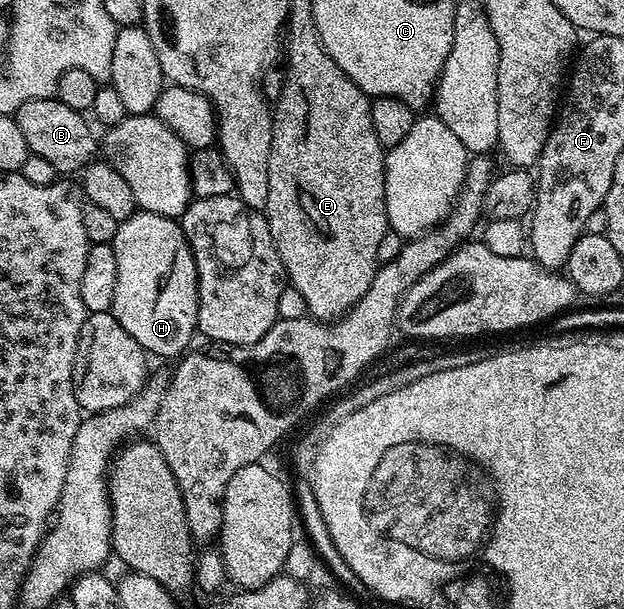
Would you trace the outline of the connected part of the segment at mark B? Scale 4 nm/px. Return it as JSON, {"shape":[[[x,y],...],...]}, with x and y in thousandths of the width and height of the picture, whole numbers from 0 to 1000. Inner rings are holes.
{"shape":[[[88,158],[69,164],[43,164],[26,184],[26,197],[30,212],[43,230],[43,243],[48,253],[69,256],[99,287],[111,289],[111,284],[128,281],[141,271],[149,250],[155,246],[154,225],[149,227],[146,210],[136,197],[138,189],[120,177],[107,177]]]}

